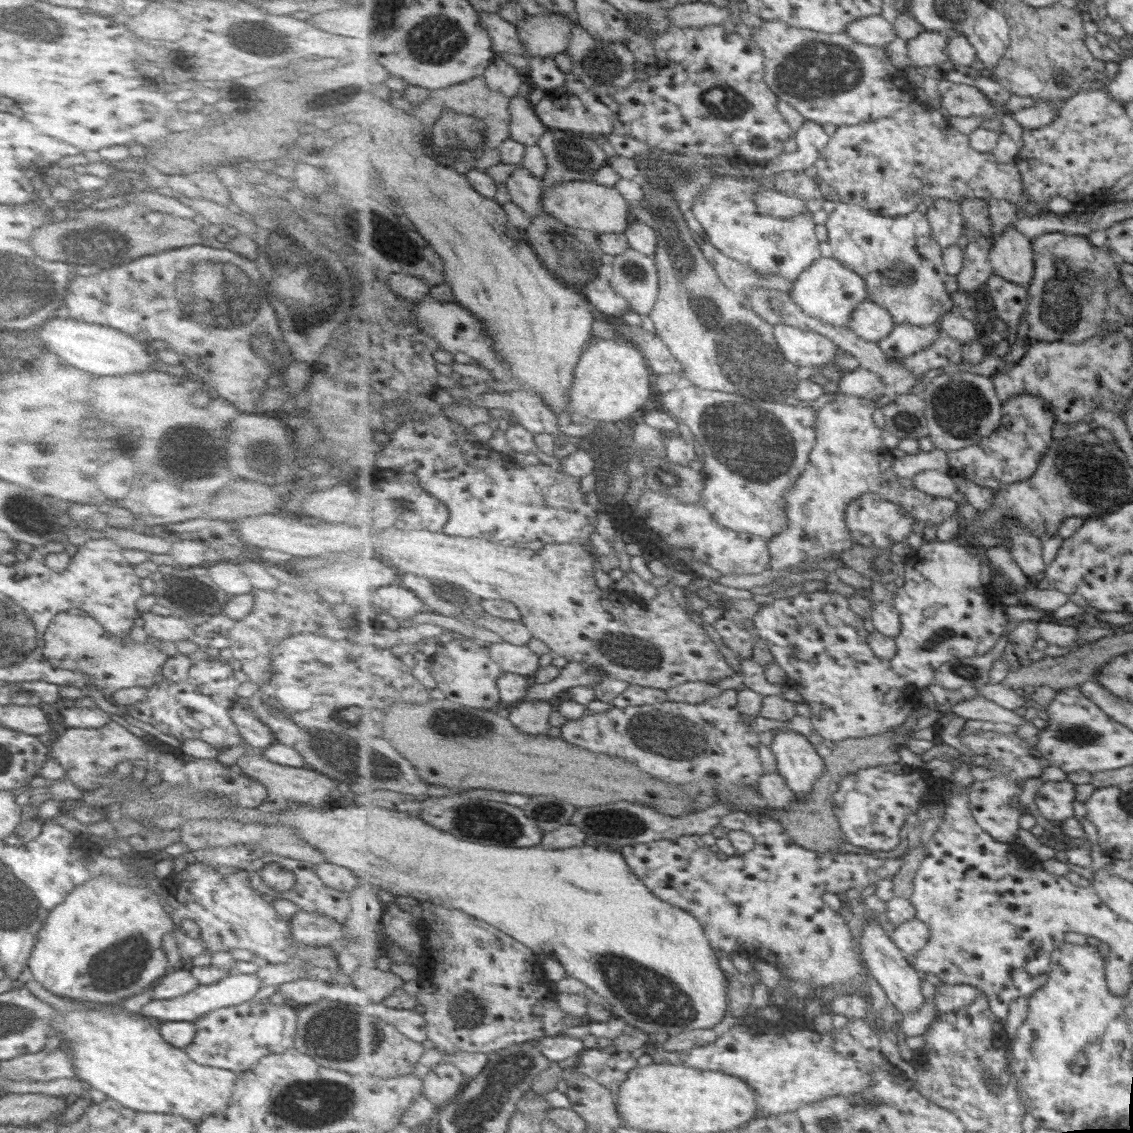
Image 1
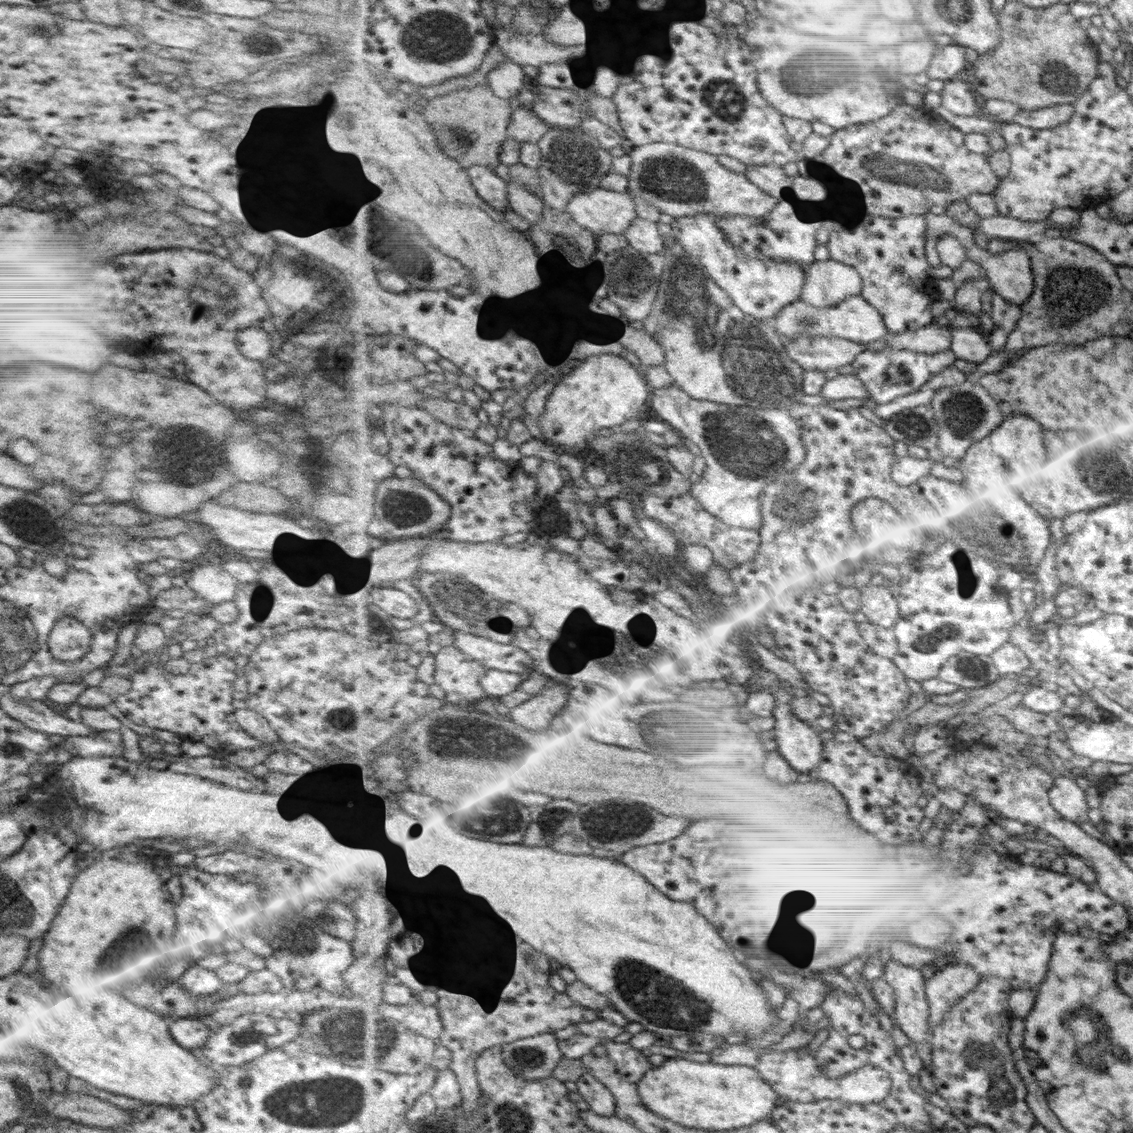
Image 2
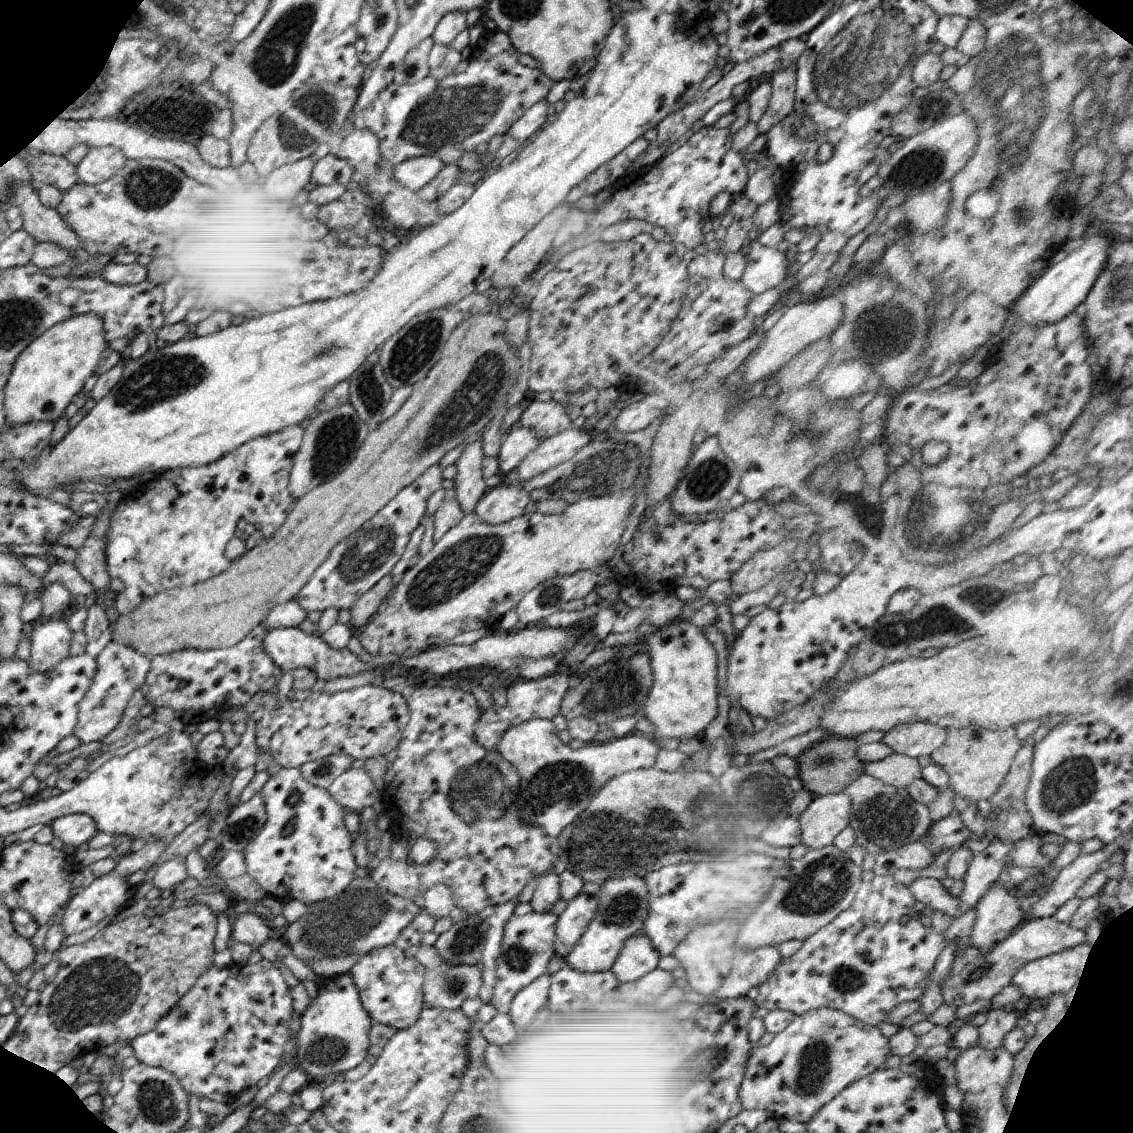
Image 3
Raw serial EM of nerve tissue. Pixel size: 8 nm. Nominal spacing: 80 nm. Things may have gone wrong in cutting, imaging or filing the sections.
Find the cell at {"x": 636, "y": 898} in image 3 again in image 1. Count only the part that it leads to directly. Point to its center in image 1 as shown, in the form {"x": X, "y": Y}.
{"x": 873, "y": 323}

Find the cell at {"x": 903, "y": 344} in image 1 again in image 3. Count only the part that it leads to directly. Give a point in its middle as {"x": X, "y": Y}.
{"x": 526, "y": 1004}

